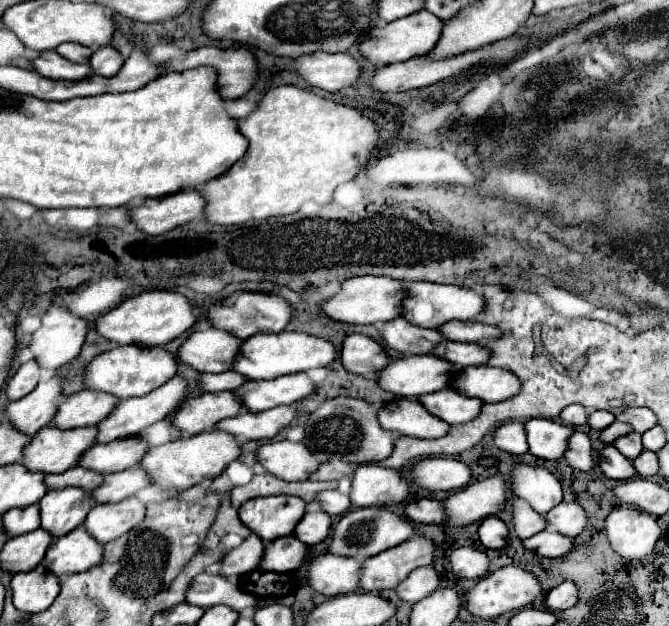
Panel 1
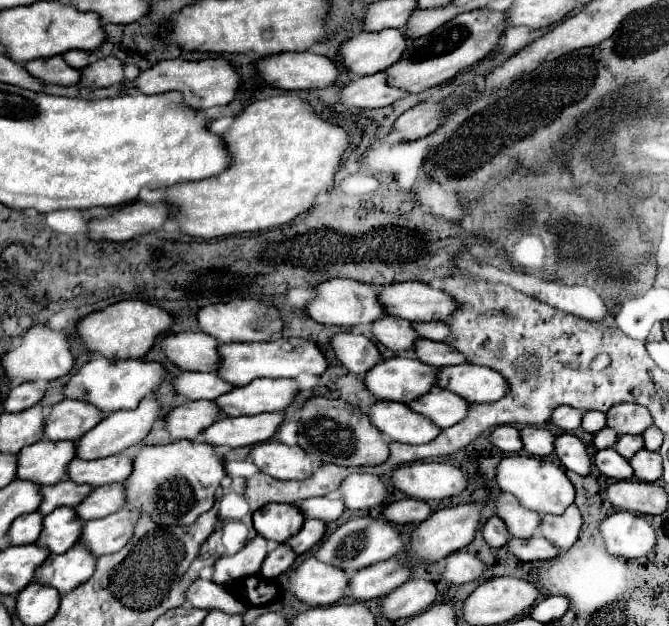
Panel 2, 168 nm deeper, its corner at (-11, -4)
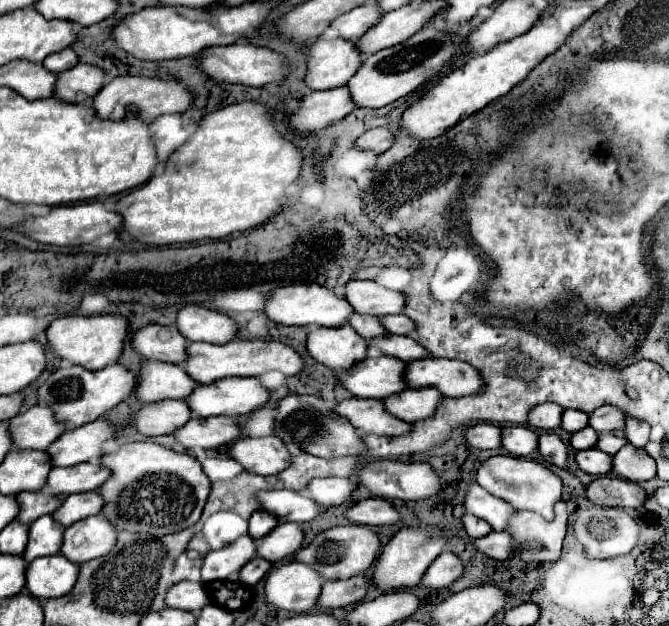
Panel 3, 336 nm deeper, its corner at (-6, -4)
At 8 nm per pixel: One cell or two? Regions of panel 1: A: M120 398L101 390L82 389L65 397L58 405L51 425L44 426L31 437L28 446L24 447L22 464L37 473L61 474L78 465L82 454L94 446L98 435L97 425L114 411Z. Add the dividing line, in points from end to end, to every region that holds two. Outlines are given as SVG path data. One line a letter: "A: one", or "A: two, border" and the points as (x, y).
A: two, border (51, 425), (64, 429), (83, 425), (96, 425)

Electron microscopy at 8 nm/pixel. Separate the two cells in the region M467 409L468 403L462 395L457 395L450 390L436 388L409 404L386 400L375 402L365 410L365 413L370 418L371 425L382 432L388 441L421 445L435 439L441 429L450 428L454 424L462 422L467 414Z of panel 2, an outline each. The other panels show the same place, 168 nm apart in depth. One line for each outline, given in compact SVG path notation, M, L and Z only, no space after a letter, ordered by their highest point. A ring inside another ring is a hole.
M434 389L408 404L416 414L433 422L440 429L450 428L462 422L467 414L468 403L462 395L450 390Z
M380 401L365 410L371 425L384 434L388 441L421 445L431 442L441 432L438 426L411 410L408 404Z

